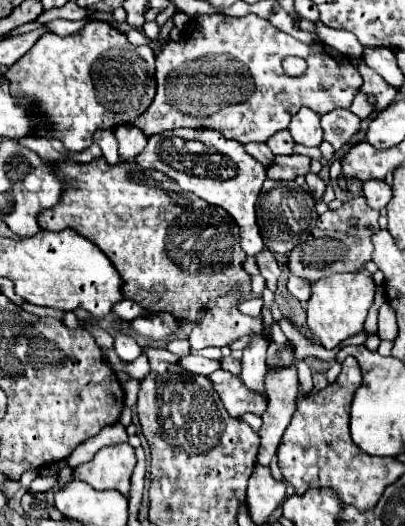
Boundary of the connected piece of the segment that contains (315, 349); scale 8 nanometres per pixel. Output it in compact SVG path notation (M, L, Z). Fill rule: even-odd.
M286 318L278 320L278 326L282 328L282 332L286 334L289 342L296 348L296 356L304 358L304 356L316 356L316 358L334 358L338 354L338 348L334 350L326 350L320 344L312 344L310 340L306 340Z

